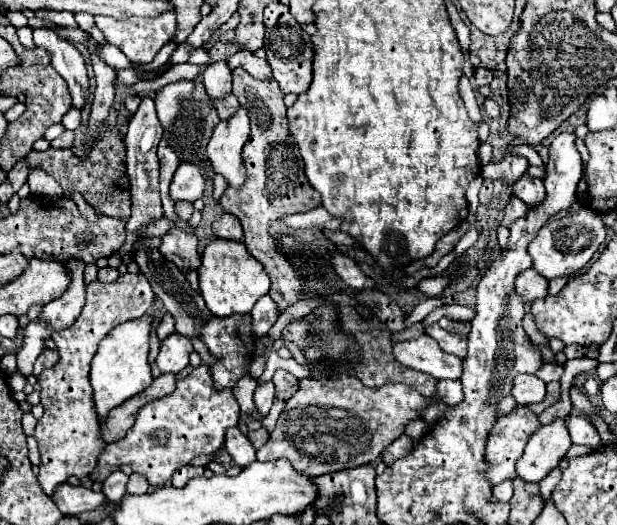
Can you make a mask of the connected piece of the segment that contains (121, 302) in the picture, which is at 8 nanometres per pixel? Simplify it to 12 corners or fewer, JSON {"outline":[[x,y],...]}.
{"outline":[[142,272],[86,284],[38,376],[38,482],[50,496],[92,474],[106,442],[90,360],[154,304]]}

